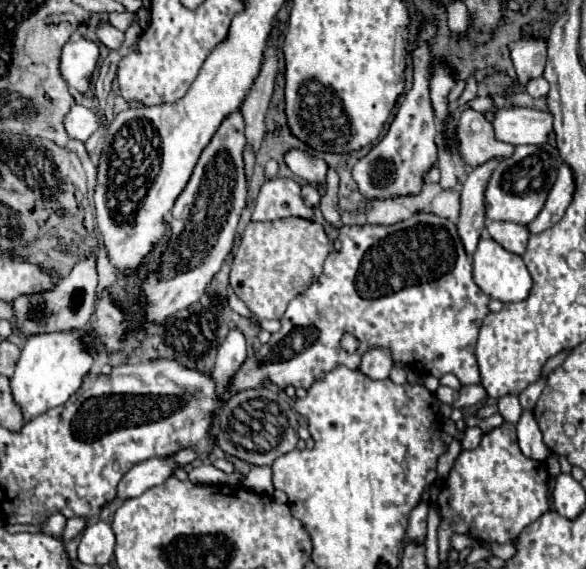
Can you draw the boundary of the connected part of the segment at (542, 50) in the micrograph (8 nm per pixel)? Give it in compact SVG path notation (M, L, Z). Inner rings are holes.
M538 38L520 40L510 46L510 56L516 68L516 82L510 86L510 90L518 86L522 88L528 80L542 76L546 62L546 42Z

